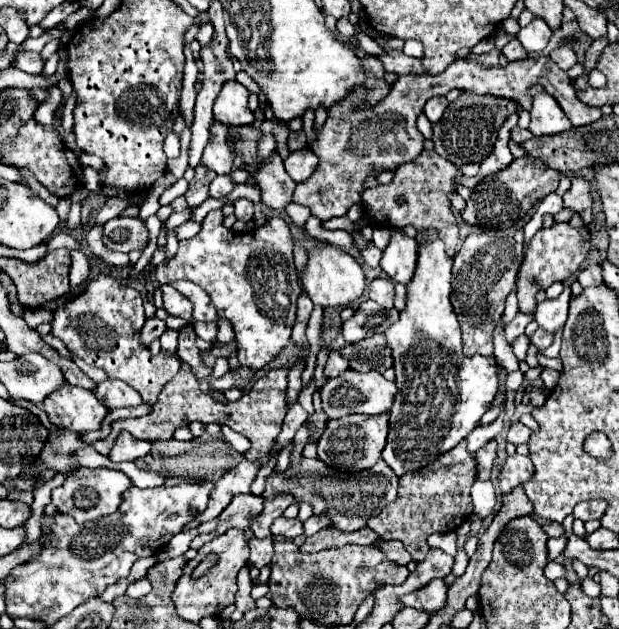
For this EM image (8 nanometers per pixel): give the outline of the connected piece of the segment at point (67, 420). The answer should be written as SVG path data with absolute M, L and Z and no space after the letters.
M63 383L45 401L49 421L67 431L95 431L109 413L97 397L83 387Z

